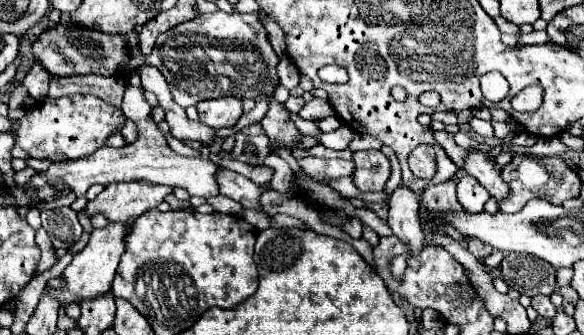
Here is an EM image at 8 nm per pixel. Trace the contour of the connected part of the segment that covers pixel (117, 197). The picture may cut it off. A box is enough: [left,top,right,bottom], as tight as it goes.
[82,181,172,223]

